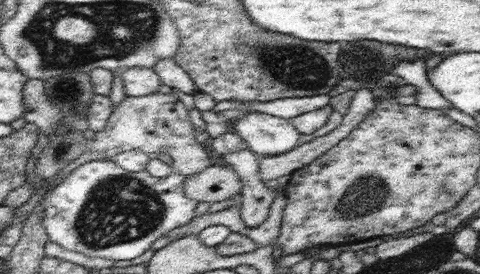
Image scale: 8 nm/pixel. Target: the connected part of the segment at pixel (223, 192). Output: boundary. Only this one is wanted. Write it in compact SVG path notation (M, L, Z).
M210 165L198 174L186 176L183 191L198 203L222 202L240 195L241 180L230 165Z

